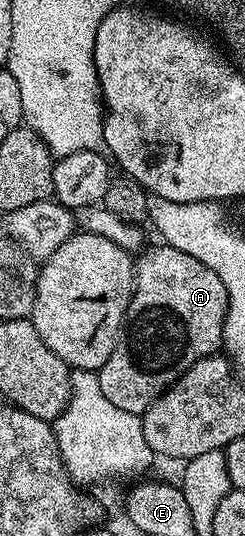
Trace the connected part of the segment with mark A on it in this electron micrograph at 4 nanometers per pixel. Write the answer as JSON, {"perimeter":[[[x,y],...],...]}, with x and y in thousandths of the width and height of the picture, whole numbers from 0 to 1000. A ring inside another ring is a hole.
{"perimeter":[[[673,457],[600,459],[547,493],[547,545],[457,666],[404,688],[408,728],[457,756],[576,774],[800,674],[906,647],[931,554],[849,494]]]}

